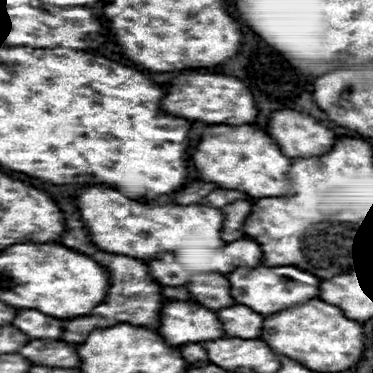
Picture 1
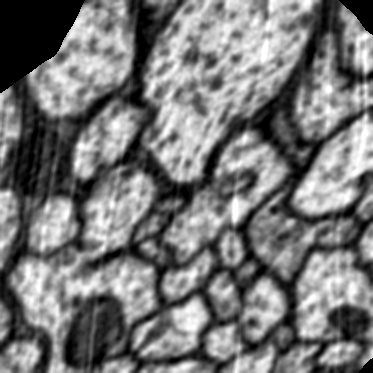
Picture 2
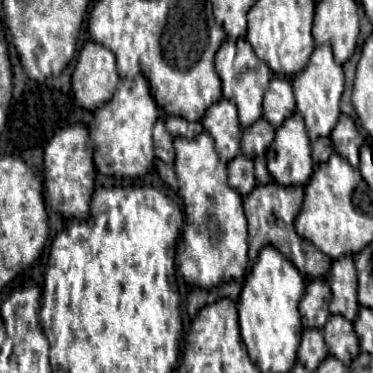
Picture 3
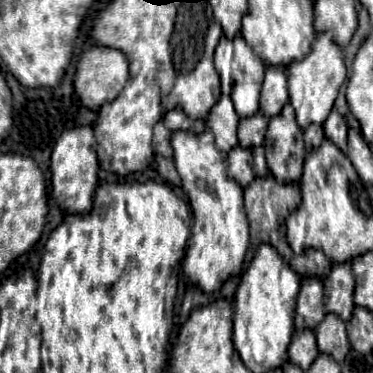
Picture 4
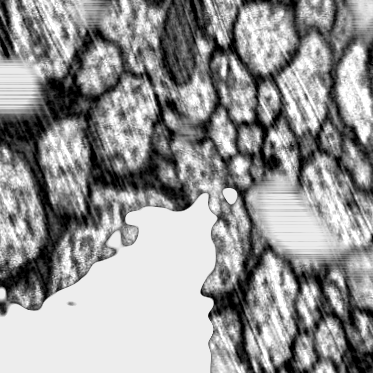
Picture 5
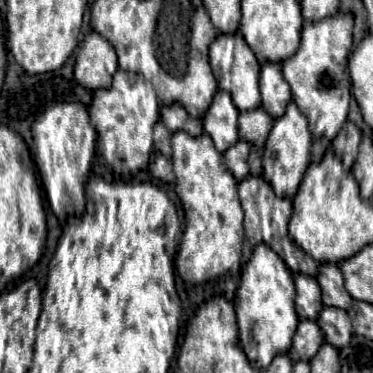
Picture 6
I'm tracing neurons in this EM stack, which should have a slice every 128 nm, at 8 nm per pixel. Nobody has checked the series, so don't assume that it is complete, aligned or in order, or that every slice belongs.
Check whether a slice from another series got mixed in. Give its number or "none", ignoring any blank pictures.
none

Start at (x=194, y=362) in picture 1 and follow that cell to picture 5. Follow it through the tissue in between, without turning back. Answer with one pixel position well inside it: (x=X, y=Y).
(x=306, y=146)

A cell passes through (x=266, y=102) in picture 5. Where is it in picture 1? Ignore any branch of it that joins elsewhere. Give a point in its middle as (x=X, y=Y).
(x=238, y=321)

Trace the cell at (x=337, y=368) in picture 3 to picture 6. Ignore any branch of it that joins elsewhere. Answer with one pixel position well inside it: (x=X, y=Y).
(x=325, y=366)

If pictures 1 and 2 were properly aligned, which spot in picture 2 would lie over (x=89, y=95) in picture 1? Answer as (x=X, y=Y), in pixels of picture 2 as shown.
(x=197, y=52)

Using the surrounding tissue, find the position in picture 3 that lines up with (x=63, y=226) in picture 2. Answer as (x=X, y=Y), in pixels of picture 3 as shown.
(x=101, y=83)

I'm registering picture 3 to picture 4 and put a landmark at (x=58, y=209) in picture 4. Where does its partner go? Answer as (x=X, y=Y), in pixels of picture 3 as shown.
(x=55, y=213)

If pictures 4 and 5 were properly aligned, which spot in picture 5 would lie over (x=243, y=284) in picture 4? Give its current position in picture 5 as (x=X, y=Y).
(x=250, y=291)

